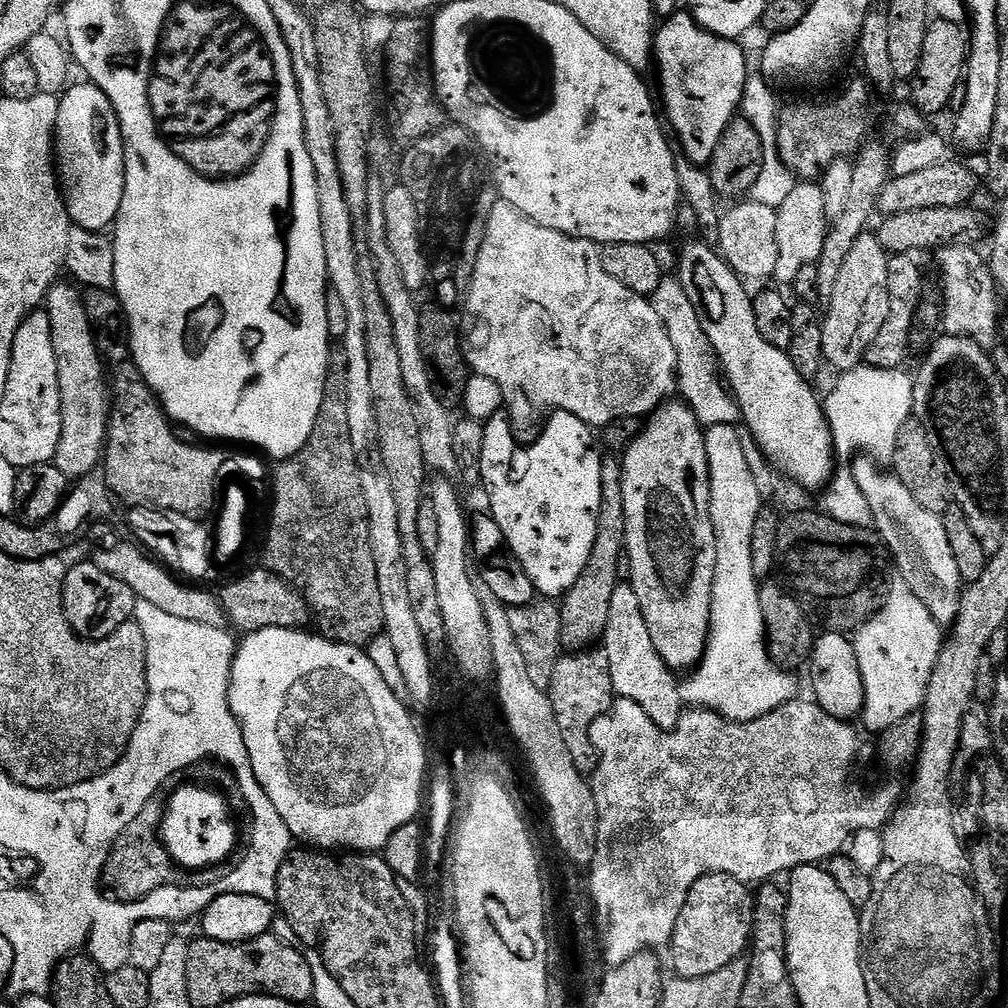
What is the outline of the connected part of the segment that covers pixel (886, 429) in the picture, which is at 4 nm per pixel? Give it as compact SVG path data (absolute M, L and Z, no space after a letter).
M867 366L839 373L840 381L833 386L828 400L826 396L822 404L837 453L856 454L861 450L866 450L867 455L877 462L891 461L898 442L898 434L902 434L902 426L914 416L913 377L909 373L907 376L906 373L907 371L898 368L882 370Z

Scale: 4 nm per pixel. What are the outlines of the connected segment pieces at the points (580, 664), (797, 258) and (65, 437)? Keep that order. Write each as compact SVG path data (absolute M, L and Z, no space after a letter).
M572 650L561 655L546 691L554 706L558 730L562 730L562 742L566 742L566 750L570 750L574 766L579 772L591 773L596 766L596 756L590 738L590 726L608 713L614 699L610 662L606 654L602 650Z
M800 182L794 188L783 202L782 206L776 209L776 217L778 218L778 266L774 277L775 283L786 284L792 286L798 275L798 270L802 266L810 266L820 259L824 243L828 237L828 229L830 227L830 218L826 214L826 202L824 201L824 189L816 182Z
M57 282L55 284L52 285L52 289L50 289L48 291L47 297L46 297L46 311L48 314L48 318L50 320L50 338L52 339L52 341L54 342L54 358L58 358L58 390L60 391L60 401L62 402L62 438L58 438L58 450L56 451L56 458L55 458L55 466L58 470L62 470L62 474L66 474L66 478L70 481L70 482L79 482L85 478L91 477L93 475L92 472L97 469L99 469L101 467L103 458L104 458L104 445L107 441L108 438L108 418L110 415L110 388L109 385L106 383L106 376L105 376L105 380L104 380L104 368L106 369L106 364L105 361L102 359L101 355L100 355L100 351L98 349L96 349L96 339L94 338L94 334L92 333L92 327L90 326L90 318L86 318L86 306L84 305L84 297L82 295L81 289L79 287L77 287L77 285L75 283L69 282L70 284L64 284L65 282Z

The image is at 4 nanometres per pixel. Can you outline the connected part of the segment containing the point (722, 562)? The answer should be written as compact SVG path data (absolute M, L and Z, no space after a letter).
M736 424L710 426L704 433L706 458L710 466L710 514L718 546L714 590L710 606L708 644L692 676L680 685L685 705L709 708L727 720L750 722L797 699L796 680L791 671L778 667L768 655L764 638L760 584L750 563L754 522L762 507L757 483L746 462L740 428Z

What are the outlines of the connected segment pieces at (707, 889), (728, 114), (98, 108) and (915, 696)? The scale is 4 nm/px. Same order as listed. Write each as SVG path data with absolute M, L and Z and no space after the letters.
M711 872L688 891L686 902L678 914L678 922L672 931L670 949L672 948L672 968L679 979L706 978L706 974L714 974L722 970L722 966L730 966L730 962L741 959L745 955L752 938L752 902L754 896L749 885L738 878L721 872Z
M684 10L684 12L674 13L666 22L665 26L661 25L655 36L653 37L654 45L654 60L656 67L660 72L660 86L662 88L662 98L664 100L664 106L666 108L666 114L668 116L667 123L669 127L676 131L676 136L678 139L678 147L683 150L686 154L686 158L690 158L690 162L701 166L707 166L711 164L714 158L714 150L718 146L718 142L722 138L722 134L727 130L732 121L737 119L738 113L741 111L741 104L743 102L743 92L746 88L747 80L750 77L750 70L748 70L748 56L739 48L737 41L735 39L729 38L727 36L719 36L714 34L710 30L706 30L701 24L696 23L696 19L692 16L691 11Z
M73 83L59 97L54 164L58 169L58 187L73 225L104 234L115 225L122 206L124 139L110 98L95 84L83 83Z
M903 586L891 592L892 589L880 611L854 636L864 683L862 721L873 734L884 732L902 718L921 711L930 674L942 647L941 625L934 622L930 610L922 606L920 599Z

